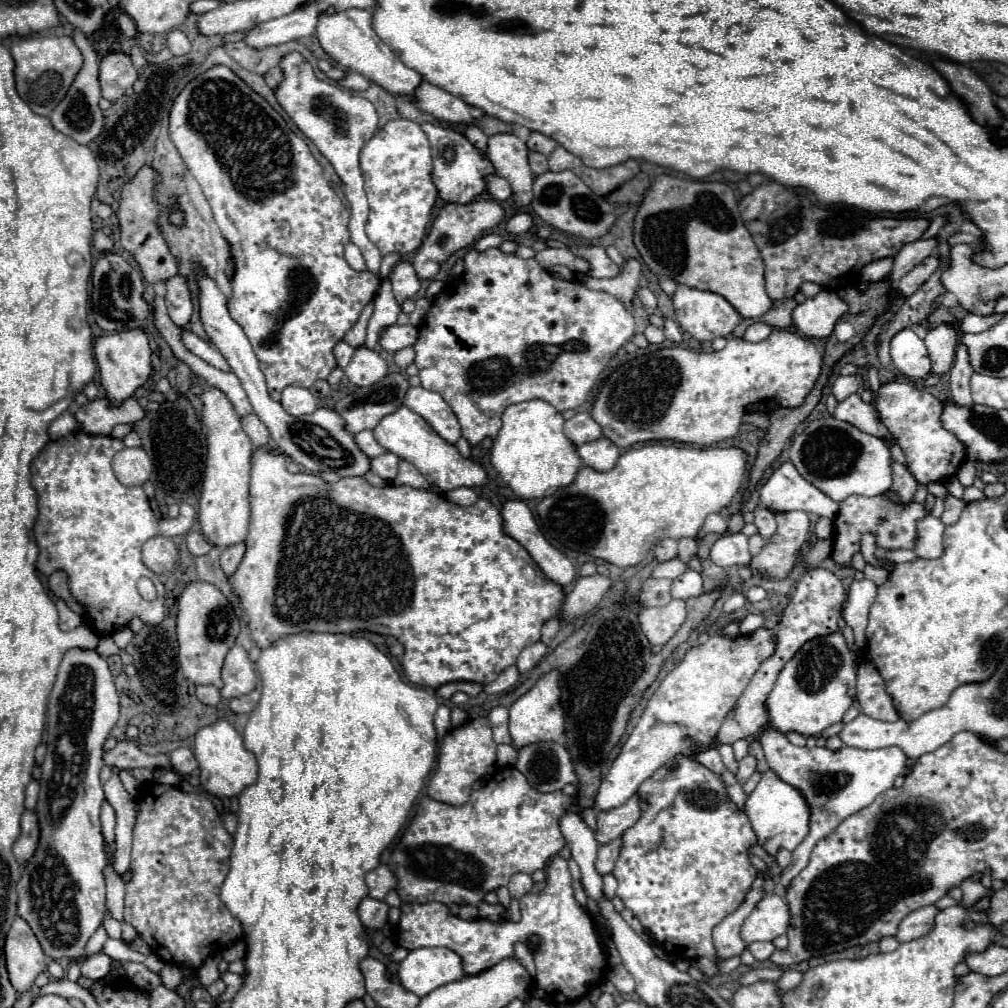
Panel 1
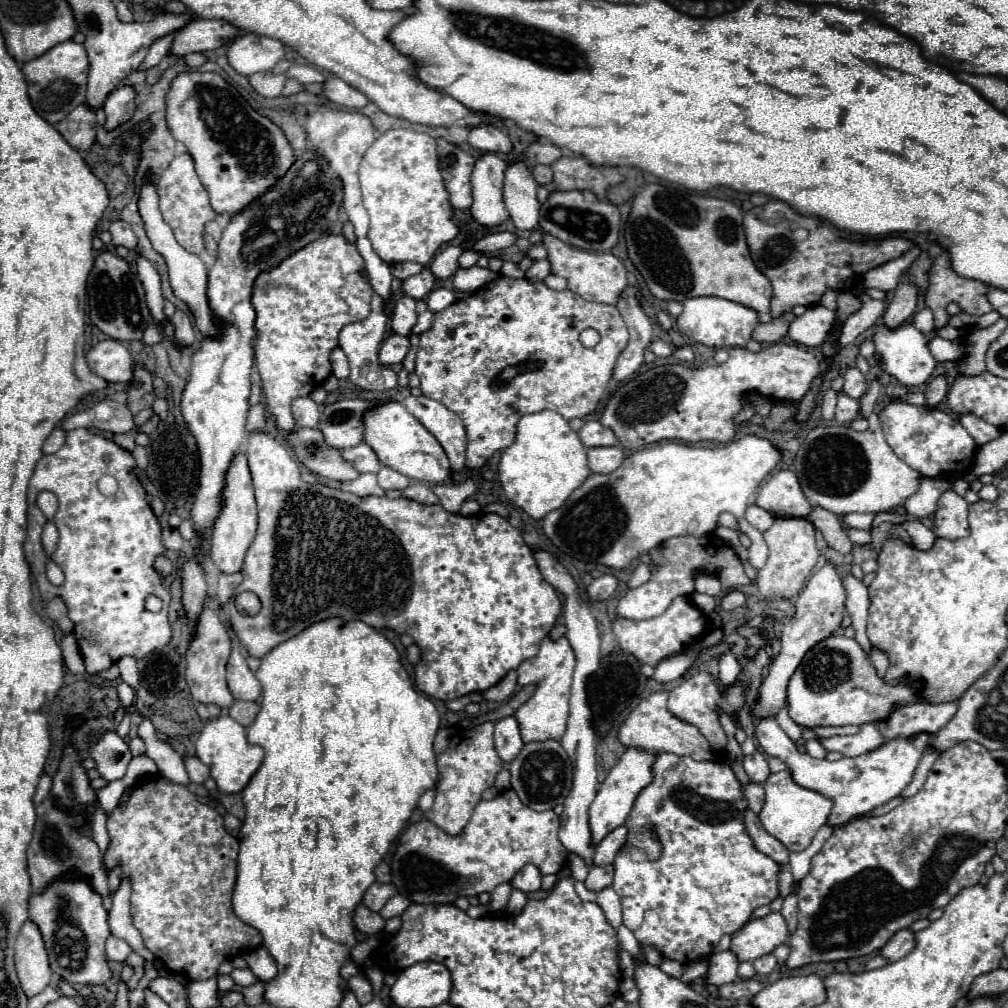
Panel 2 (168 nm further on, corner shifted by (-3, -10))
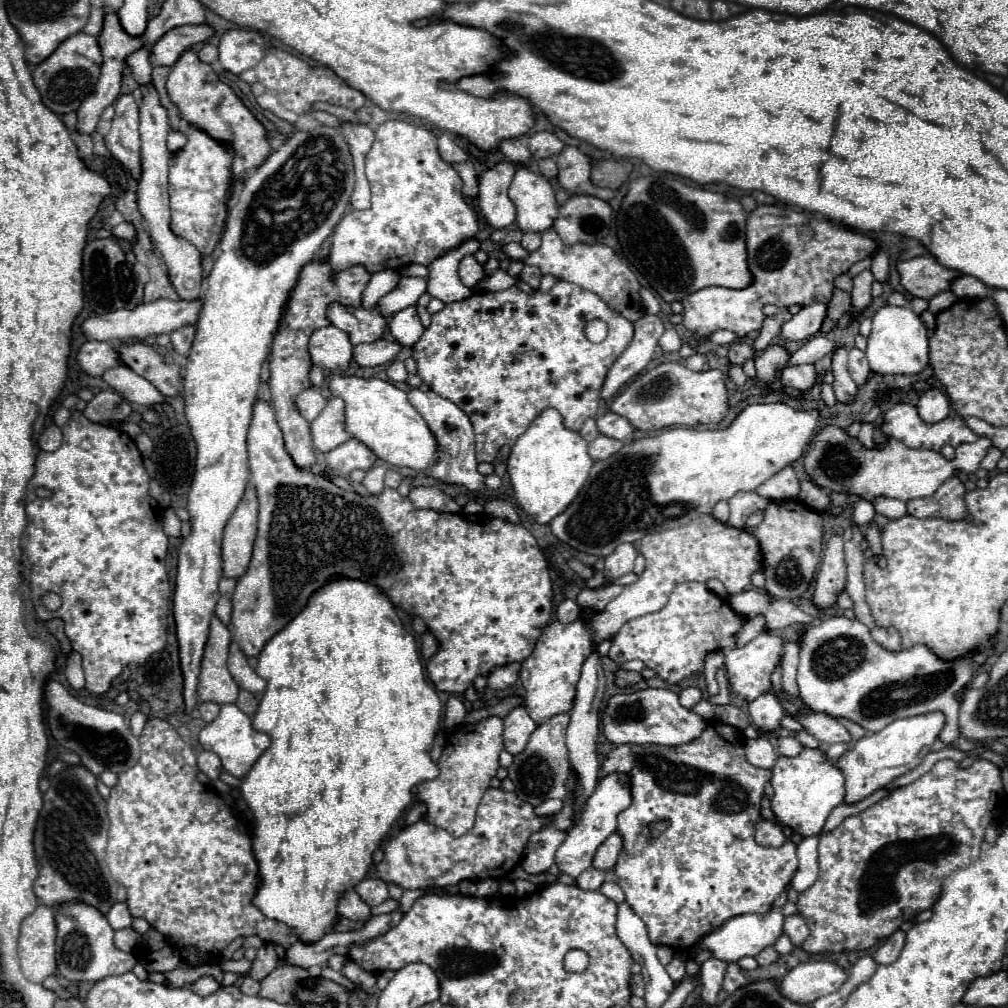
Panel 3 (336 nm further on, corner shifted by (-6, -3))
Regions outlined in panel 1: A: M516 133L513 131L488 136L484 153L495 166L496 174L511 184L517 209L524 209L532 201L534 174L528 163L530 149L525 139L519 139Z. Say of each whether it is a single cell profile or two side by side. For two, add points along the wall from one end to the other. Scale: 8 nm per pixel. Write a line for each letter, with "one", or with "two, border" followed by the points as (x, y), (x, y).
A: one

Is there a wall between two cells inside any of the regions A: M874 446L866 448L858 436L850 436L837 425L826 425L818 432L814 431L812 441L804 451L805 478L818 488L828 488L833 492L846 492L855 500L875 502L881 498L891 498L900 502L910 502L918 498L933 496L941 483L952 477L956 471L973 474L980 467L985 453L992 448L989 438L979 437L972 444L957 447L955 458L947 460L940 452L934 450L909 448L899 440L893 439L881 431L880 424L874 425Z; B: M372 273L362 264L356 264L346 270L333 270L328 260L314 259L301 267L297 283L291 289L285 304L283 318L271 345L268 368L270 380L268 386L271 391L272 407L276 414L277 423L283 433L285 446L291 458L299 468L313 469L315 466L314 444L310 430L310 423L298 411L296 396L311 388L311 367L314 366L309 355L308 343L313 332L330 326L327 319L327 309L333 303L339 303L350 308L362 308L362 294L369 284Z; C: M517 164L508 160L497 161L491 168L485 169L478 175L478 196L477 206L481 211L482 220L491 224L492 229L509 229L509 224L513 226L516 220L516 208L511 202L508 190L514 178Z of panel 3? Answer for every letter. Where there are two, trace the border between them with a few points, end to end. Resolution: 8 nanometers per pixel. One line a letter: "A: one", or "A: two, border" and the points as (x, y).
A: one
B: one
C: one

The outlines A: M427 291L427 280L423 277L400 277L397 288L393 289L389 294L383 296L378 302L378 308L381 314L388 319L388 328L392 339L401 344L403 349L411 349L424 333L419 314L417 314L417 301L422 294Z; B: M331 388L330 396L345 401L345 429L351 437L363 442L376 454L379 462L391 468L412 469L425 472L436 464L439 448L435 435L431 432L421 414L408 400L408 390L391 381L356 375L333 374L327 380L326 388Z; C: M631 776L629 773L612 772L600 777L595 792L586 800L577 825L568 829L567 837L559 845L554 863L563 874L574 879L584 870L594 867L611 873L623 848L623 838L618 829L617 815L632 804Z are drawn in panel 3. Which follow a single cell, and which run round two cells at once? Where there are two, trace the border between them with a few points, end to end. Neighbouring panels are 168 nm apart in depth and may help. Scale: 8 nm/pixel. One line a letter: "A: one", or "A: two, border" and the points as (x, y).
A: two, border (415, 305), (407, 305), (387, 318)
B: one
C: two, border (616, 831), (611, 833), (596, 848), (591, 862), (592, 866)

